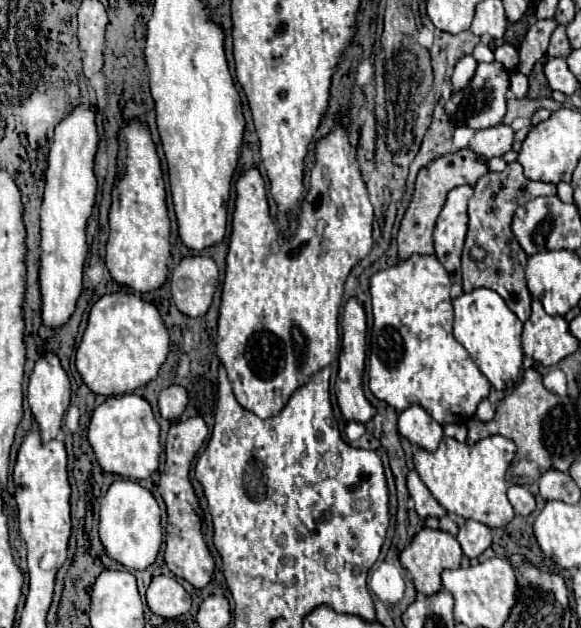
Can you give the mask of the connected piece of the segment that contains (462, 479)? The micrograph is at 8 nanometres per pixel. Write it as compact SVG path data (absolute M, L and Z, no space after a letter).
M490 435L472 447L466 443L458 443L456 439L444 437L434 453L418 449L414 453L414 465L420 479L430 489L432 497L448 513L480 521L488 527L506 527L515 516L514 509L506 497L506 471L514 455L514 441L502 435Z

